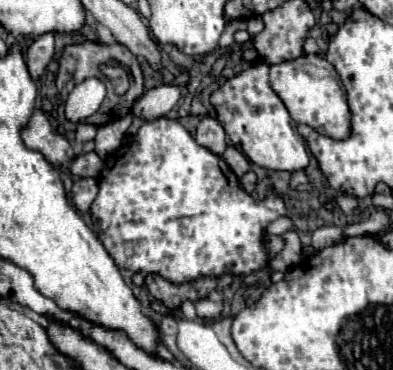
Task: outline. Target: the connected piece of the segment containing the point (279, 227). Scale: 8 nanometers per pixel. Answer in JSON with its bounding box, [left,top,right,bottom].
[264,216,292,235]

